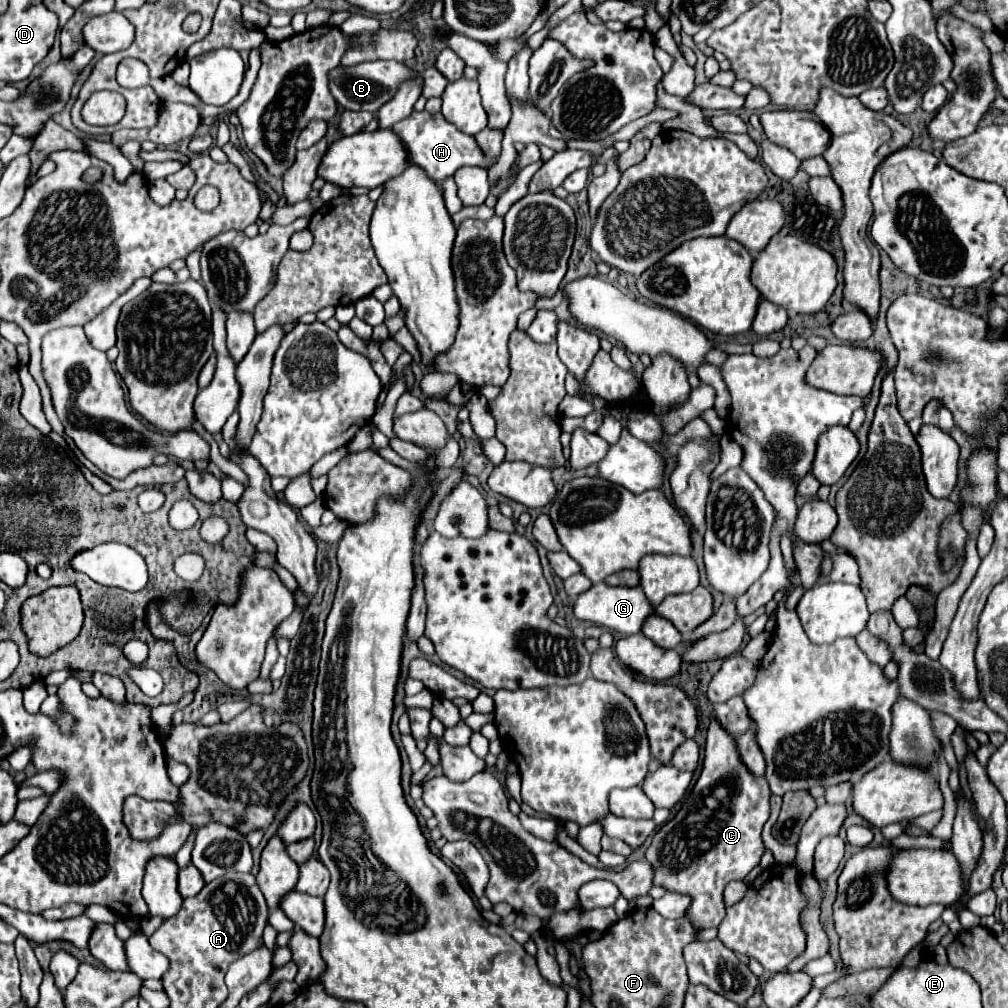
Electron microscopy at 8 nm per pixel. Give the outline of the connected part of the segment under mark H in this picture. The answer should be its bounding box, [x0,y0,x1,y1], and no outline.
[393,110,493,182]

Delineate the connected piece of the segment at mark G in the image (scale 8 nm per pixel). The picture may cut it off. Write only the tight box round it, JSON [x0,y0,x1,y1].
[575,582,655,636]

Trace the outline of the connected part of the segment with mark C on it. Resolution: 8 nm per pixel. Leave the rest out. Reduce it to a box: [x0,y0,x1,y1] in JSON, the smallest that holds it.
[645,720,771,930]

